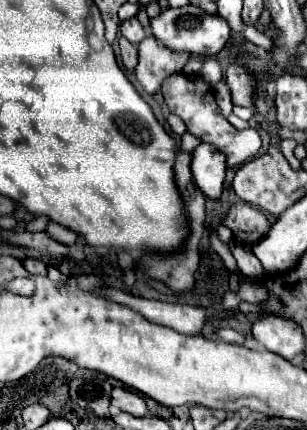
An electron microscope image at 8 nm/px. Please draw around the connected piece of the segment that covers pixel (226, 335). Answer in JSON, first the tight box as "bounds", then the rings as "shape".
{"bounds":[216,328,245,345],"shape":[[[221,328],[216,333],[217,336],[225,342],[236,343],[240,345],[244,344],[245,342],[245,337],[241,333],[231,328]]]}

